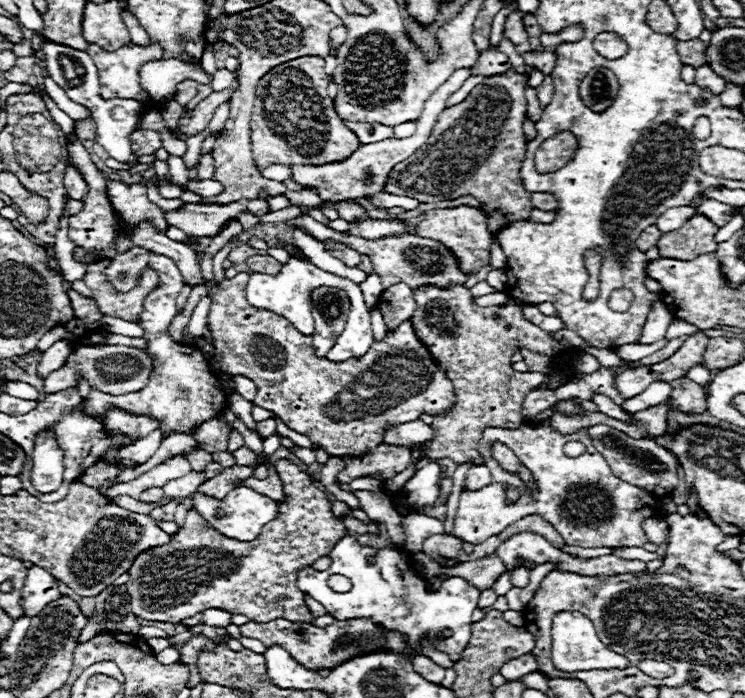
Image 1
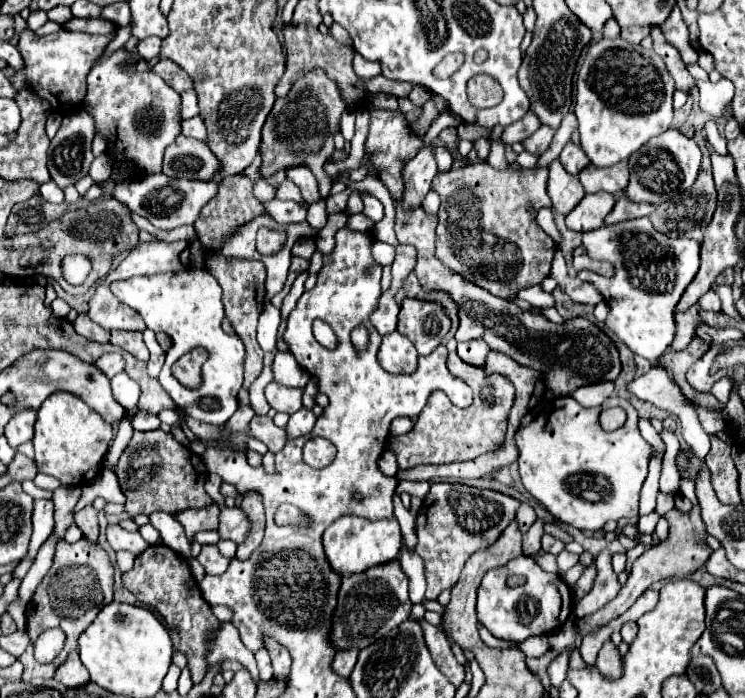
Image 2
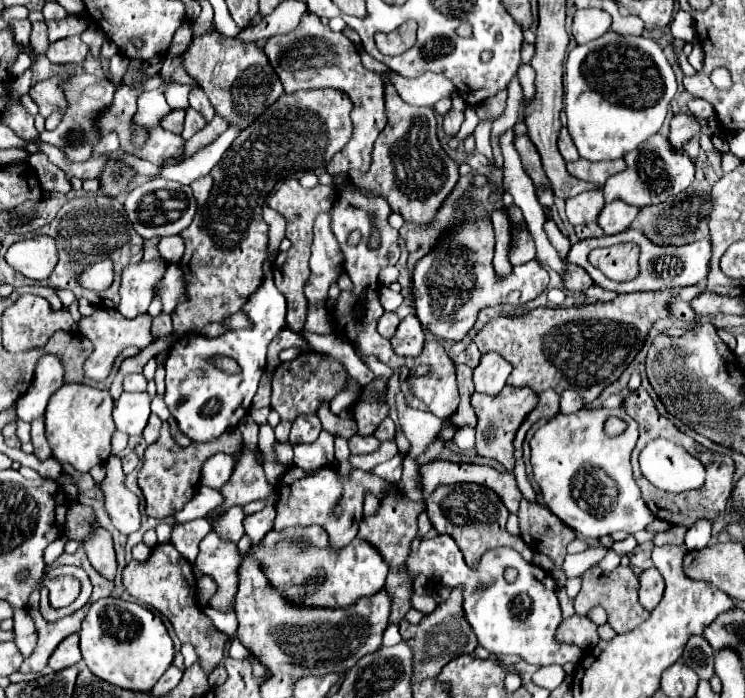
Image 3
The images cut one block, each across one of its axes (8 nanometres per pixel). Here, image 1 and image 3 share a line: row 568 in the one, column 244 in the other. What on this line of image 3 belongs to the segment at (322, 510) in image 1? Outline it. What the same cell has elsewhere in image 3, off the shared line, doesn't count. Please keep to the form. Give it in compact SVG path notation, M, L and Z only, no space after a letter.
M334 88L298 90L294 94L284 94L278 98L278 102L274 102L274 106L260 114L256 122L250 124L250 128L246 128L244 148L224 152L222 160L210 172L214 186L206 206L202 206L202 210L196 212L194 222L182 230L186 252L178 266L186 280L186 302L178 302L172 312L174 334L186 336L194 334L194 330L200 332L208 322L222 322L228 314L238 312L242 302L246 302L246 298L250 298L250 294L254 294L254 290L262 284L262 262L266 260L268 246L268 224L262 218L264 200L278 180L290 178L298 172L324 168L334 158L334 154L346 146L352 136L352 108L352 100L342 94L342 90Z

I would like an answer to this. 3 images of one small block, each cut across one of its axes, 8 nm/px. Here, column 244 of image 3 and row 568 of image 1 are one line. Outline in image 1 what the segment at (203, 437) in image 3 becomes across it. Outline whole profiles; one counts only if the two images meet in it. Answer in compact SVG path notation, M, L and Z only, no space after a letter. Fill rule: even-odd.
M346 516L344 522L350 528L352 536L346 536L334 546L332 566L324 572L314 568L302 568L296 580L298 588L310 594L314 600L320 600L320 604L324 604L328 614L334 616L336 620L350 620L350 618L362 618L362 616L372 618L376 624L388 630L400 630L408 647L418 654L423 654L423 641L426 640L433 644L436 650L447 653L453 662L460 660L466 648L466 642L470 640L472 612L478 604L480 592L462 578L448 578L442 582L442 588L436 594L428 594L426 580L416 572L408 552L392 550L392 548L372 550L356 542L354 534L376 532L378 522L362 524L352 516ZM368 556L374 558L372 564L368 562ZM332 574L348 576L352 582L352 590L344 594L330 590L328 578ZM444 628L450 628L454 635L443 638Z

